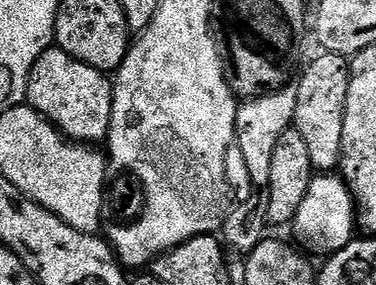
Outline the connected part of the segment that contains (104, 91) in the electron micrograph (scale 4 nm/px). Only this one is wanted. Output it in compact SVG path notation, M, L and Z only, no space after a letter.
M50 47L40 57L28 79L27 103L42 113L69 141L95 145L108 134L113 81L94 66L86 66L61 48Z

